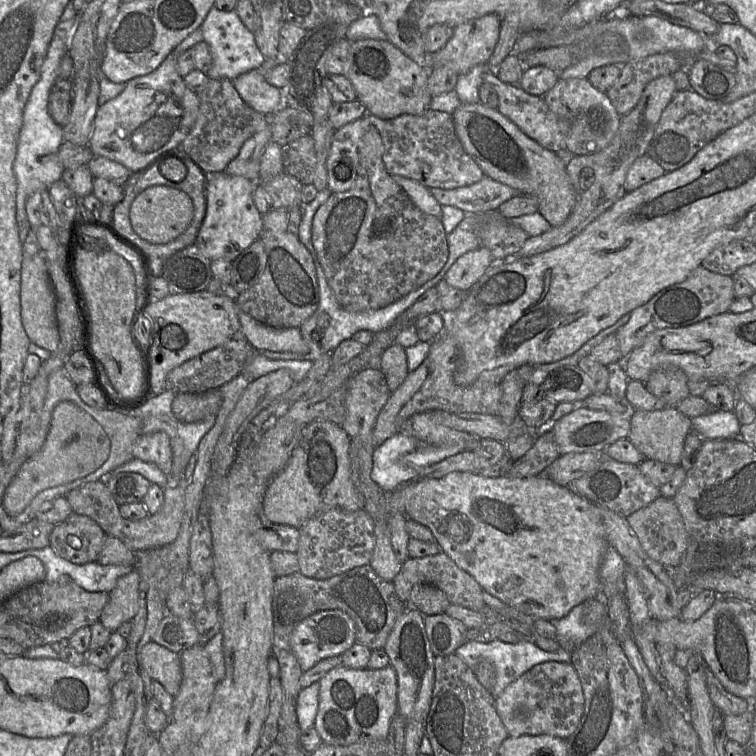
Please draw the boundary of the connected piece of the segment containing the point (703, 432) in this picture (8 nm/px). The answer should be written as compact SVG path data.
M713 410L692 418L692 430L703 440L740 438L740 427L734 411Z

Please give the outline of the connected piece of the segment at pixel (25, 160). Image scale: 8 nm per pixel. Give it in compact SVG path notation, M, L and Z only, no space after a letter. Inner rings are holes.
M75 19L60 20L57 23L41 67L40 78L32 88L23 111L23 123L19 133L18 148L13 165L17 182L16 222L22 244L31 229L26 213L27 198L38 190L48 189L52 183L62 179L62 173L65 169L58 158L59 148L64 141L63 126L57 124L51 117L48 111L48 98L51 88L59 78L61 60L64 55L69 54L69 42L75 26Z

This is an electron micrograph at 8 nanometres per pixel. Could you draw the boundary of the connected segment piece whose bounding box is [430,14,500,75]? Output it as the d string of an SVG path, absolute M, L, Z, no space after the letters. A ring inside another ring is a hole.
M487 14L454 26L453 35L446 45L430 56L430 68L434 65L443 65L460 75L476 65L486 64L497 45L499 33L500 18L495 14Z

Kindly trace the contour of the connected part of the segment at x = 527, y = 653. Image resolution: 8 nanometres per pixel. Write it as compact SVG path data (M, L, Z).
M498 639L492 642L469 641L459 647L454 654L456 654L472 672L481 660L487 660L492 663L495 668L496 680L490 693L494 699L498 698L509 684L516 681L534 666L545 662L570 663L571 660L571 653L562 648L554 652L548 652L538 648L534 642L529 640L522 640L516 644L505 643Z

